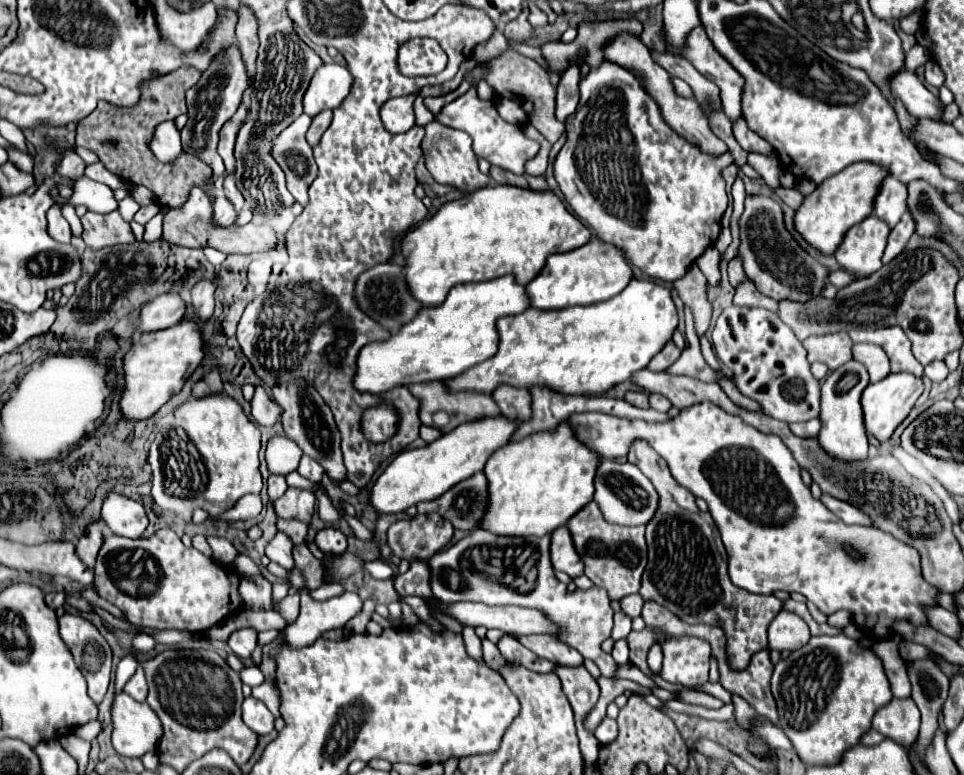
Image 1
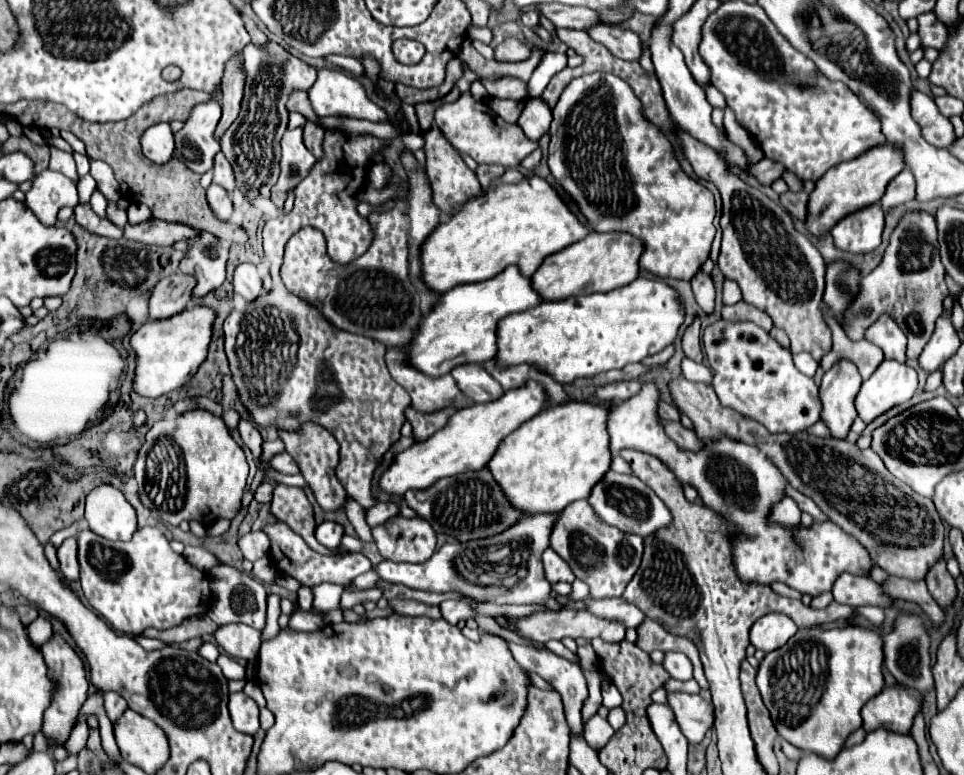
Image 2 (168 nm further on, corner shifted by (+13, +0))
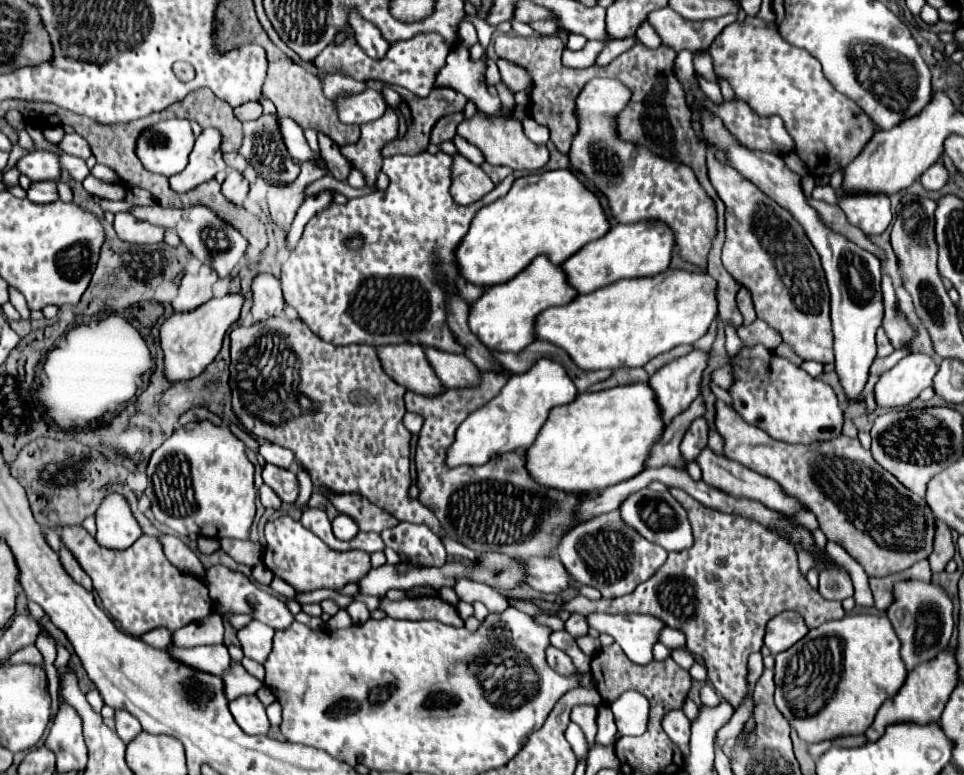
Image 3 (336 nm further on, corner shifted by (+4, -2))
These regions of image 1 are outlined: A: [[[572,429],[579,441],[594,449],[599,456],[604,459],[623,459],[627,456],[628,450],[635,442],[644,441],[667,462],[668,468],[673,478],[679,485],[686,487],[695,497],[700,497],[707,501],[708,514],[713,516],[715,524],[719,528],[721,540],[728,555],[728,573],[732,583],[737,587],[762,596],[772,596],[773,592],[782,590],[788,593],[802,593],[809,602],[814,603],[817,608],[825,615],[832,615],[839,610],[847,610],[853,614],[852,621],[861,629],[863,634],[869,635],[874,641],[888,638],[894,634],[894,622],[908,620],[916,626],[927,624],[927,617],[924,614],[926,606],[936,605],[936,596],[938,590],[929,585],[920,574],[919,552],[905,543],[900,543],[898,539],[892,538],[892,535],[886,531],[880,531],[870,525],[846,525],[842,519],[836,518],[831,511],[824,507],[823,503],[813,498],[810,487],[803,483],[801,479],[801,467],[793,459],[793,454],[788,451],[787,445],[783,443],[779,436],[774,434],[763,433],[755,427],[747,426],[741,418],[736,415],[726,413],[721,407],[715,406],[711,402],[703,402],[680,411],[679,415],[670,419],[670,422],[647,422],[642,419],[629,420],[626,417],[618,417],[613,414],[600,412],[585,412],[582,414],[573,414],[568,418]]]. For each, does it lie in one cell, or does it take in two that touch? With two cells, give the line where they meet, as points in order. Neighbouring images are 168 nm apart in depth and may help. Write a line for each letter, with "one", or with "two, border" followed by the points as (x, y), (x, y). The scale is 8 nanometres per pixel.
A: one

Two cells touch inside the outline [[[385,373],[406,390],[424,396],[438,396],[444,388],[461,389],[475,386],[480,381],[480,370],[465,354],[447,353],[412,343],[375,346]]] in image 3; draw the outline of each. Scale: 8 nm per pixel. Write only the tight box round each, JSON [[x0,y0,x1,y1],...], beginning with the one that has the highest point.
[[374,343,444,396],[422,346,480,388]]

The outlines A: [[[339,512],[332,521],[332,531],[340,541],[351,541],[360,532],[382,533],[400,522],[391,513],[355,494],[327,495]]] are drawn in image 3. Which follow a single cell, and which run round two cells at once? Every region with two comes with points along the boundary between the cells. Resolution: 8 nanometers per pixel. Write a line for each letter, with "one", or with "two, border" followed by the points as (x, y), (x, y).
A: two, border (339, 513), (348, 514), (356, 522), (360, 531)

